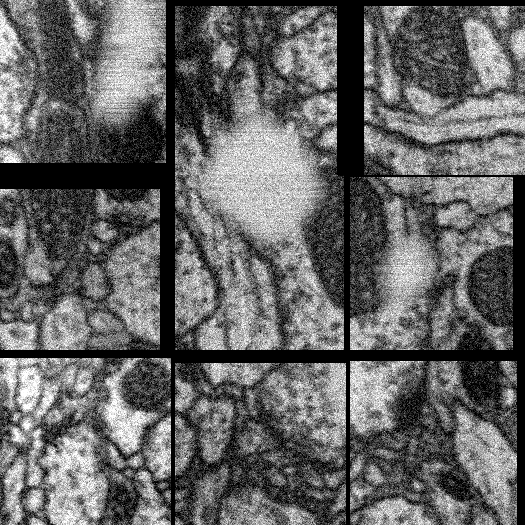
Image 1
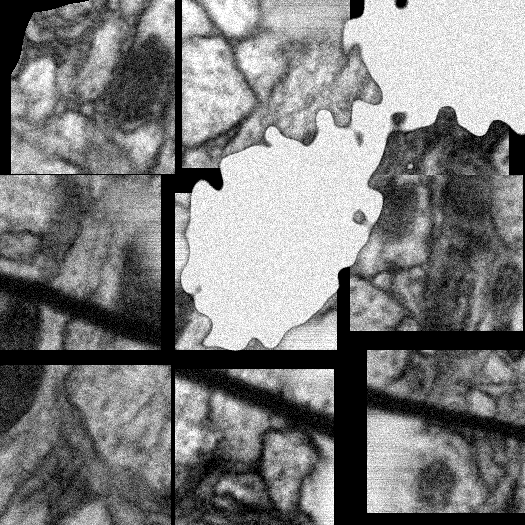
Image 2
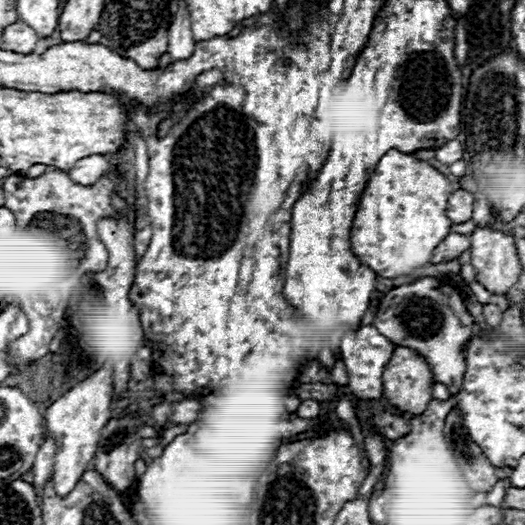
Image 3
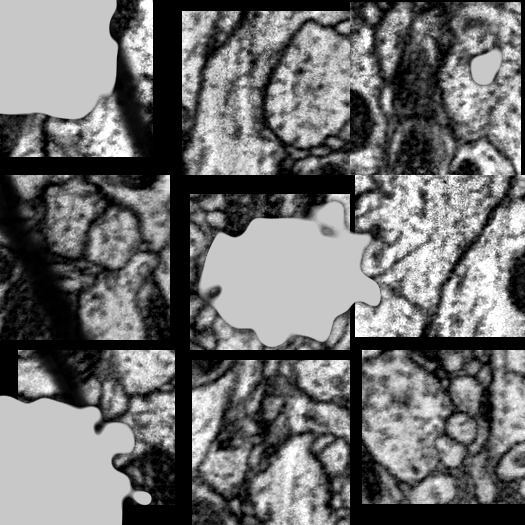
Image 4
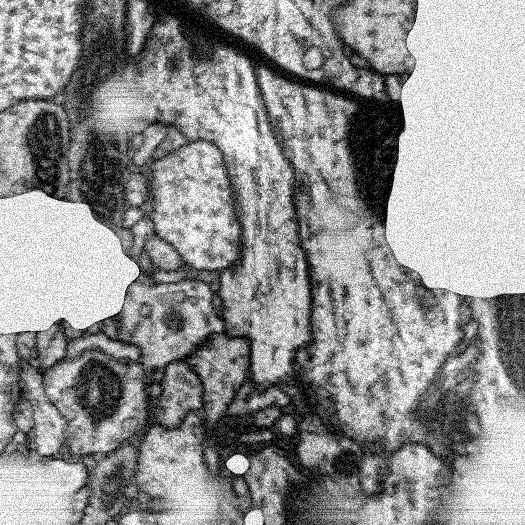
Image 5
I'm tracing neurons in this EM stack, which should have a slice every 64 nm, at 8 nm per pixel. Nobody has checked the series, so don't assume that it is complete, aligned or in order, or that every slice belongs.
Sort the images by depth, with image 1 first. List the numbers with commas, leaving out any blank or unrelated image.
1, 3, 4, 2, 5

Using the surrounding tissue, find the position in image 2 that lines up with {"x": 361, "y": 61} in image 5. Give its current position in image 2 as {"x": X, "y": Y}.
{"x": 213, "y": 142}

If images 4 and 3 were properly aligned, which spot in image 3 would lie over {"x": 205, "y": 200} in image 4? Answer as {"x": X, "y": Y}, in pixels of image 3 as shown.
{"x": 443, "y": 147}

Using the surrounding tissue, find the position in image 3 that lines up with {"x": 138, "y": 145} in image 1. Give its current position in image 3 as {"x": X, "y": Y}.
{"x": 414, "y": 95}

